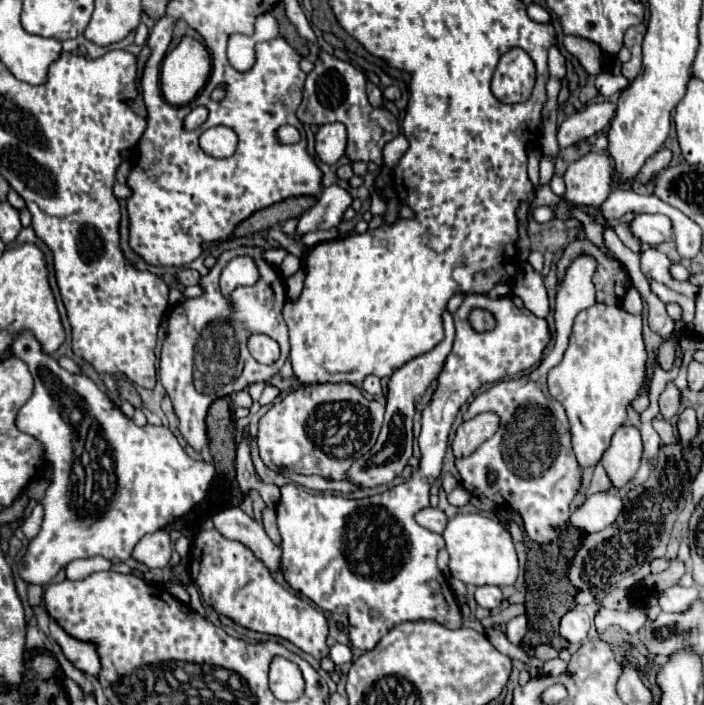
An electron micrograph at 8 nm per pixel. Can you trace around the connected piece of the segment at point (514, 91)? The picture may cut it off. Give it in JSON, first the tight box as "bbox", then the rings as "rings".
{"bbox":[492,48,536,104],"rings":[[[512,48],[502,54],[494,76],[492,94],[504,104],[526,102],[534,88],[536,68],[532,58],[522,48]]]}

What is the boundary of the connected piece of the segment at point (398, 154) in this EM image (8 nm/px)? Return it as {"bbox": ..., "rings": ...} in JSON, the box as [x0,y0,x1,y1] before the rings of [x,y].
{"bbox":[384,134,408,168],"rings":[[[404,134],[396,136],[396,138],[394,138],[392,142],[388,142],[388,146],[384,148],[384,164],[386,164],[388,168],[394,168],[406,150],[408,150],[408,140],[404,138]]]}

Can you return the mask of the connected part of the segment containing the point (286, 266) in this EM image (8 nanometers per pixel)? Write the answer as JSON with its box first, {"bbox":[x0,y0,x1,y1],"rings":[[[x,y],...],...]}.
{"bbox":[280,254,300,278],"rings":[[[288,254],[288,256],[284,258],[284,262],[280,264],[280,272],[282,272],[284,278],[290,278],[290,274],[298,272],[298,268],[300,268],[300,258],[294,256],[294,254]]]}

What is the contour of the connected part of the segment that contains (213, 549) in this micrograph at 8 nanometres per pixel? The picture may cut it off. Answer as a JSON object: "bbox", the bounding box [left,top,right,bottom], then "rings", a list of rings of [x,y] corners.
{"bbox":[190,530,328,662],"rings":[[[202,530],[194,540],[190,560],[192,580],[198,584],[202,598],[218,614],[248,630],[280,636],[318,662],[328,656],[328,624],[324,614],[310,602],[302,602],[298,596],[274,582],[268,568],[254,556],[250,548],[240,542],[226,540],[218,530]]]}

